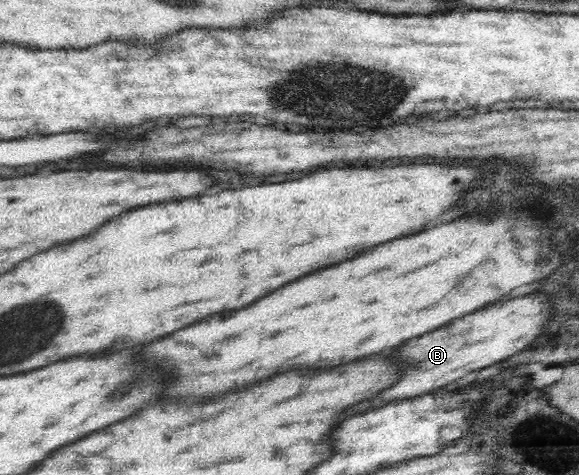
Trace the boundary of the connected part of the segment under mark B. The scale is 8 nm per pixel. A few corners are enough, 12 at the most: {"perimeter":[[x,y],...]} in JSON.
{"perimeter":[[544,295],[480,309],[396,351],[406,373],[352,409],[420,397],[522,351]]}

